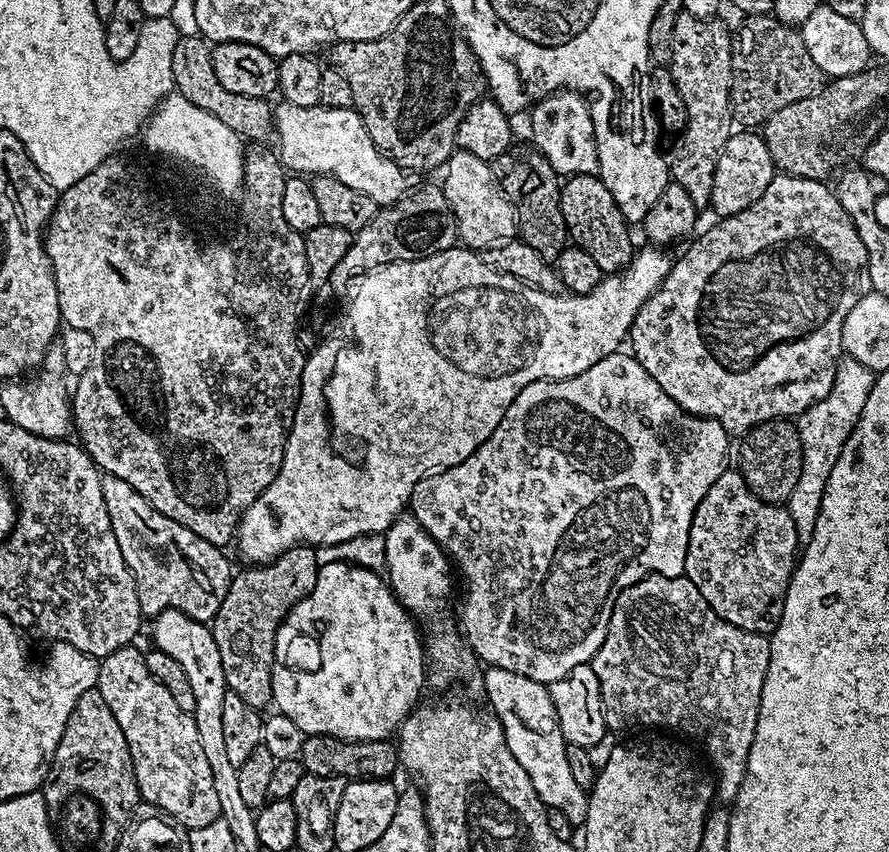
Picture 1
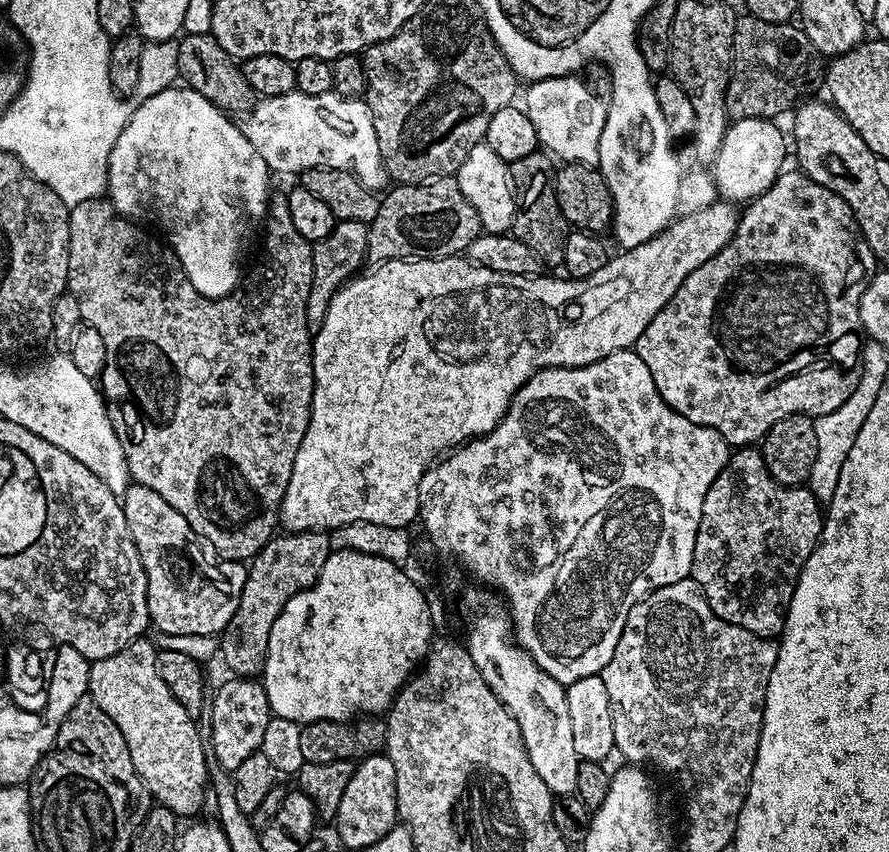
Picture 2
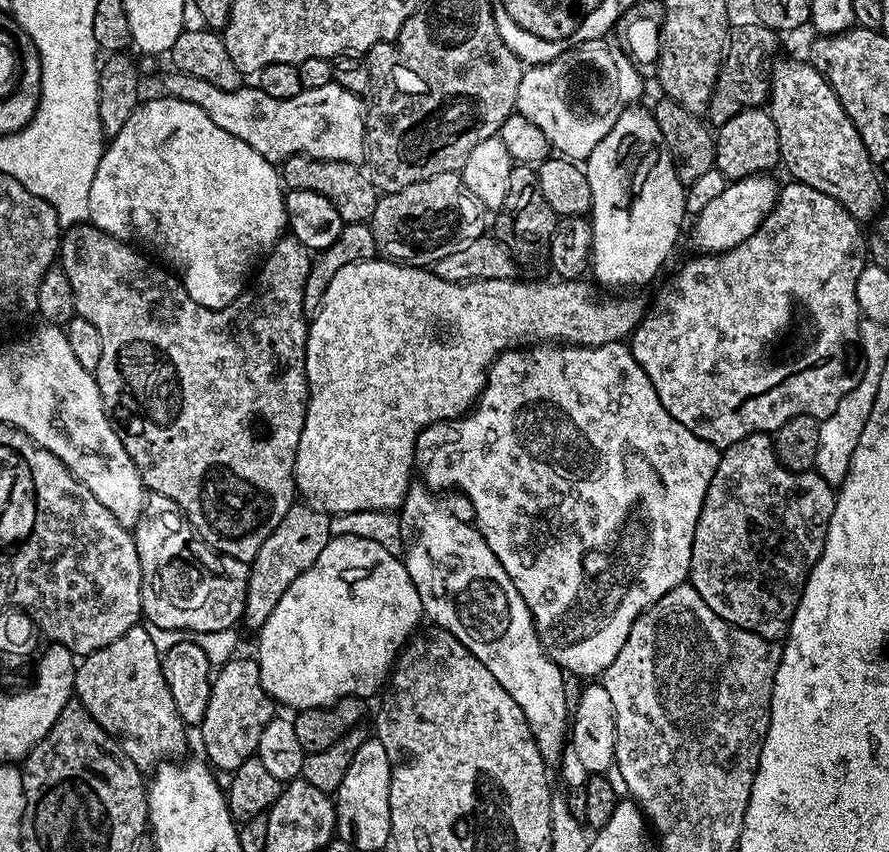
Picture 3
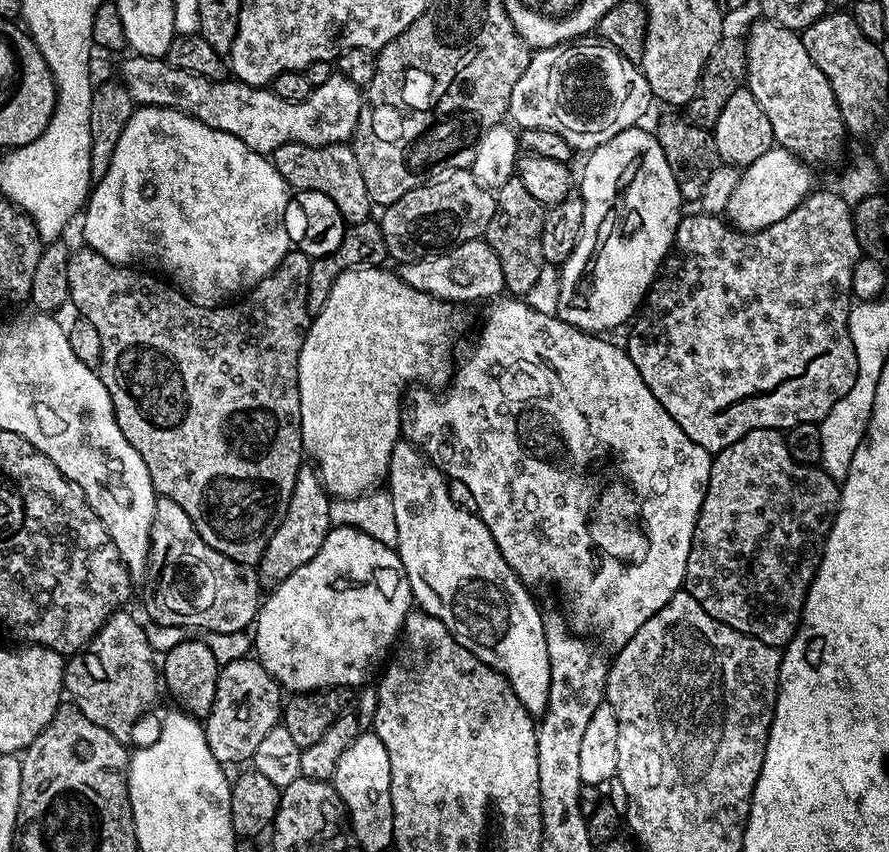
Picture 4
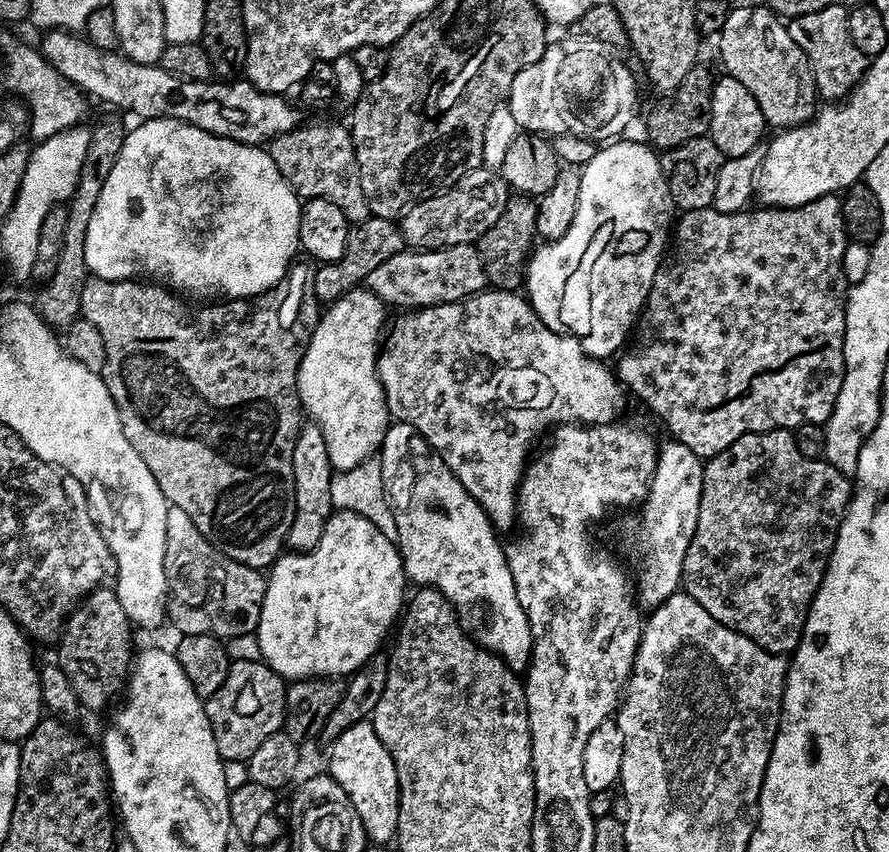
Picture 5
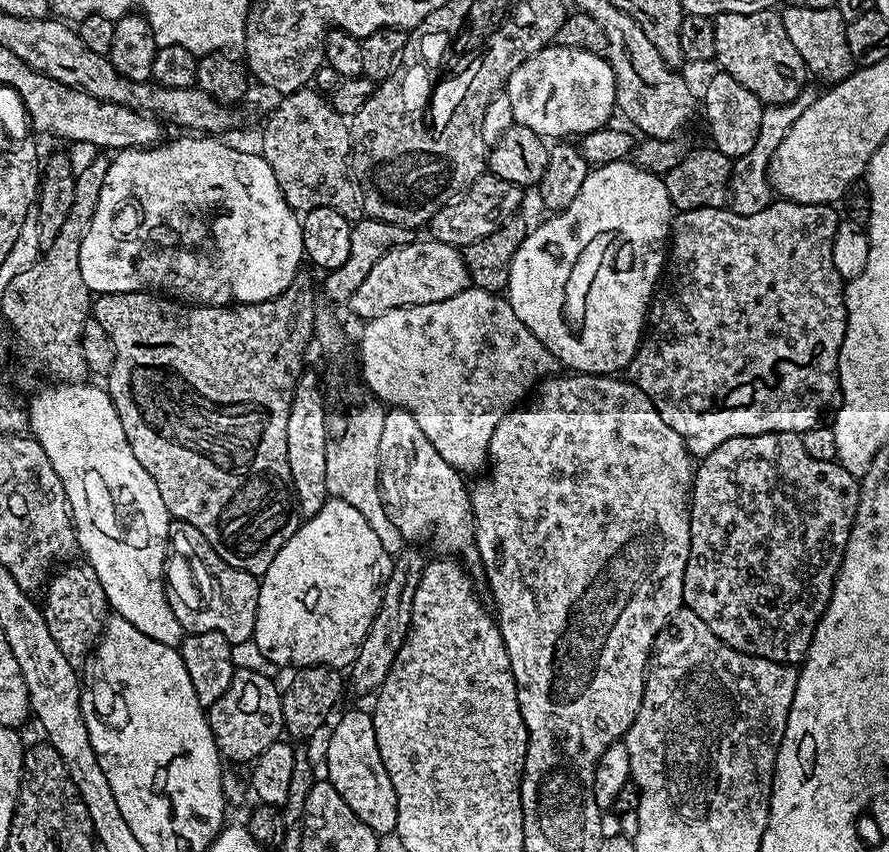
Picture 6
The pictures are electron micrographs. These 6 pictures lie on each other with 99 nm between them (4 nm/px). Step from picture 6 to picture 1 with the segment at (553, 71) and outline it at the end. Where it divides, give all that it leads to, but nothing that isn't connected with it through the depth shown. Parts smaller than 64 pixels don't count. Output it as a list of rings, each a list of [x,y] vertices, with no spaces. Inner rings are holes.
[[[561,90],[553,92],[547,99],[540,101],[531,109],[532,115],[532,136],[536,139],[539,155],[545,156],[554,166],[554,170],[561,177],[569,176],[591,176],[599,173],[602,168],[602,149],[598,143],[598,124],[592,121],[592,112],[583,95],[579,92]]]

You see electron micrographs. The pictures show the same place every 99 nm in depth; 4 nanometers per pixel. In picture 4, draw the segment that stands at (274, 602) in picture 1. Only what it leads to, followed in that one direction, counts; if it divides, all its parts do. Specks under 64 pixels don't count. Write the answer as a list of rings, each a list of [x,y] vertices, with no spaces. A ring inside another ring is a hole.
[[[301,466],[298,470],[298,478],[294,482],[294,494],[290,498],[290,506],[286,510],[286,518],[274,530],[266,550],[262,554],[258,565],[260,583],[264,586],[281,584],[298,566],[310,562],[318,550],[322,550],[322,542],[326,538],[328,529],[332,527],[330,522],[330,506],[332,500],[330,493],[321,480],[319,471],[312,466]]]

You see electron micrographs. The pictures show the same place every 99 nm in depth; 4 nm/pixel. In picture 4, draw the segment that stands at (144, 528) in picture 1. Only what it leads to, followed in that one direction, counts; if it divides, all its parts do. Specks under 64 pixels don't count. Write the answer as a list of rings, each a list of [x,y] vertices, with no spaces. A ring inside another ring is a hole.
[[[157,499],[154,522],[150,530],[150,542],[152,545],[148,551],[146,569],[148,597],[144,600],[145,606],[148,607],[149,621],[181,630],[200,628],[201,633],[243,632],[253,627],[262,603],[262,585],[257,569],[246,564],[237,564],[226,554],[211,548],[198,534],[194,522],[190,522],[186,510],[182,510],[178,502]]]

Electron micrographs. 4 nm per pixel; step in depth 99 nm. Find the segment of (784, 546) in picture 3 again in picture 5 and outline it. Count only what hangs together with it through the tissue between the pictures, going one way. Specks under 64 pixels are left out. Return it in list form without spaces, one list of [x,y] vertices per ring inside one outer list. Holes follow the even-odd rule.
[[[771,428],[769,432],[747,432],[745,436],[738,438],[730,446],[726,446],[726,450],[722,450],[705,463],[702,478],[702,506],[698,506],[698,526],[694,530],[694,538],[690,538],[690,546],[686,550],[686,558],[680,575],[683,591],[687,592],[690,598],[694,598],[694,602],[698,602],[698,606],[705,608],[715,620],[722,622],[727,628],[732,628],[738,634],[750,638],[766,651],[777,654],[795,652],[804,633],[804,623],[808,617],[812,599],[816,597],[818,586],[824,582],[828,556],[832,552],[842,518],[848,511],[848,502],[852,498],[853,487],[853,481],[843,476],[827,460],[806,457],[802,454],[789,429]]]

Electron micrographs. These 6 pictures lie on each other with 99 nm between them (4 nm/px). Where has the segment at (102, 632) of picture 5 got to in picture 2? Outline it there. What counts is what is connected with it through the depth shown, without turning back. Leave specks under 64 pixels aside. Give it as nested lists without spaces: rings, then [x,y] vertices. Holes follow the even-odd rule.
[[[148,638],[131,640],[118,654],[91,661],[87,695],[122,730],[122,738],[126,738],[130,750],[130,762],[134,762],[134,770],[148,787],[149,797],[180,816],[190,816],[203,806],[204,796],[206,800],[210,760],[201,729],[200,732],[196,729],[197,721],[182,710],[182,702],[158,678],[158,648],[153,641],[152,644]]]

